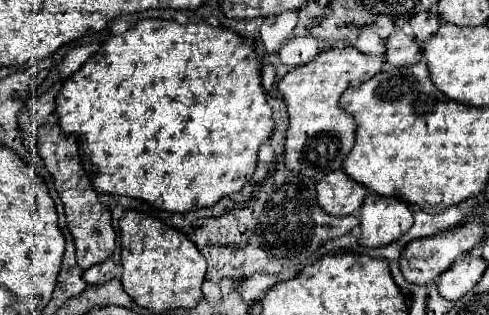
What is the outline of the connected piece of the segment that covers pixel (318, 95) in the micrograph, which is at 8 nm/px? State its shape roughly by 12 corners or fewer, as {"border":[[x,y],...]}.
{"border":[[353,46],[277,84],[289,108],[285,164],[313,180],[341,168],[355,118],[347,86],[383,68]]}

